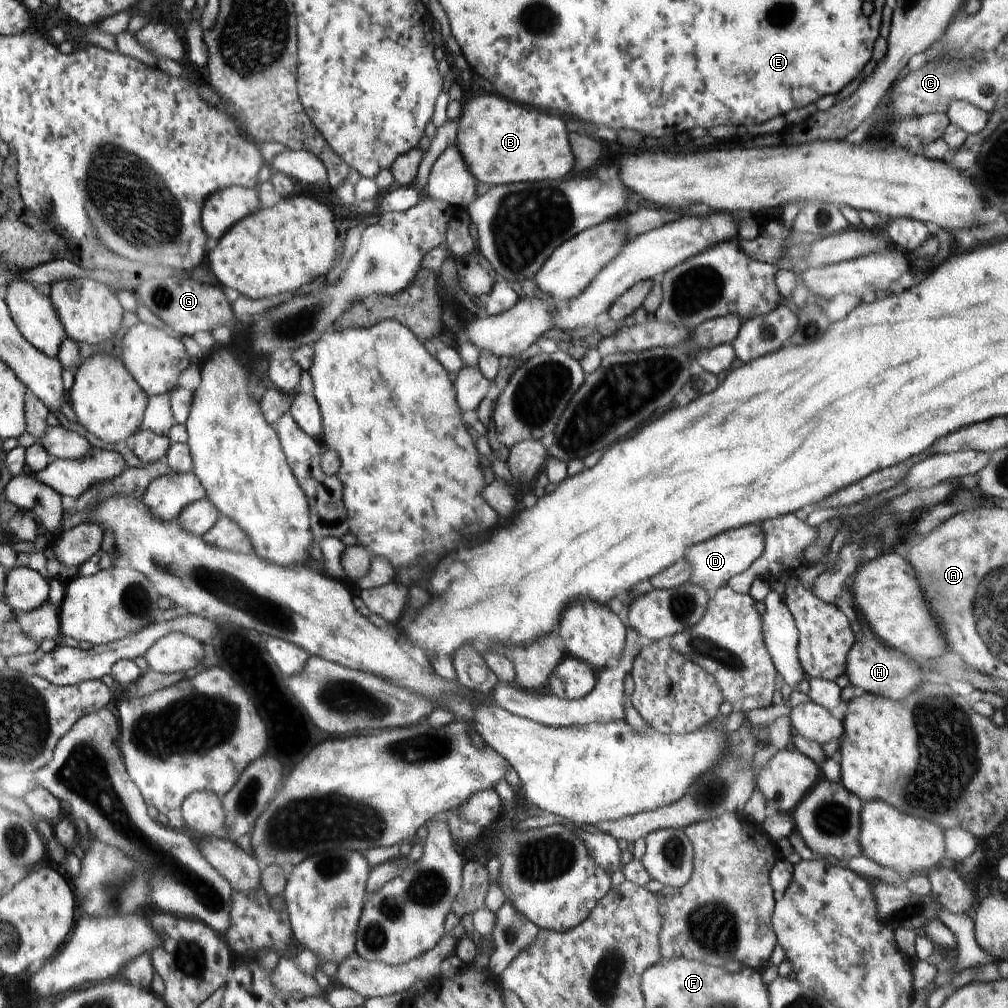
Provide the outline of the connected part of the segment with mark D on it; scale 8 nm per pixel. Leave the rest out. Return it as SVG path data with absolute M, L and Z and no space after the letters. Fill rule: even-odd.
M758 523L745 524L730 529L696 544L691 544L684 551L684 559L689 566L689 581L711 597L727 584L732 577L741 575L762 553L764 535Z

